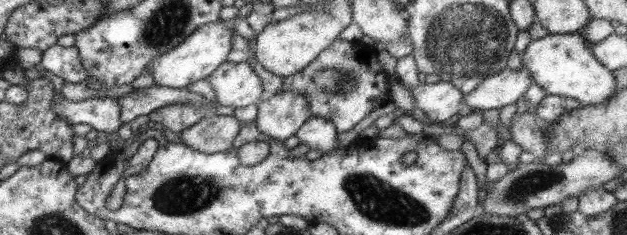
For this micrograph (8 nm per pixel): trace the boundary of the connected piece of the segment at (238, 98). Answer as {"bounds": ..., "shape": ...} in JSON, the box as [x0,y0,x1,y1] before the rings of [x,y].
{"bounds":[207,61,261,109],"shape":[[[227,61],[211,74],[207,81],[222,106],[235,109],[257,105],[257,101],[261,101],[261,81],[247,63]]]}

